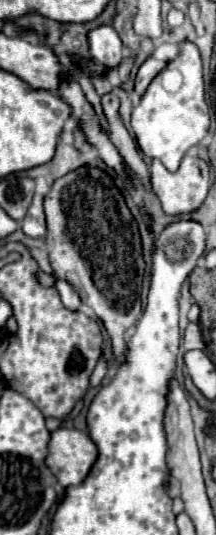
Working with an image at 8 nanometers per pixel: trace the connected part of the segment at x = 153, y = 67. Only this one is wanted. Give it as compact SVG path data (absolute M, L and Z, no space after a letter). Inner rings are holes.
M149 56L149 58L141 64L141 68L139 68L139 72L137 72L135 92L137 92L137 94L143 94L143 92L147 90L147 86L149 86L149 82L151 82L165 66L167 66L167 60L155 60L153 56Z

